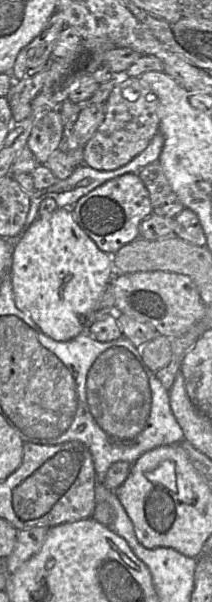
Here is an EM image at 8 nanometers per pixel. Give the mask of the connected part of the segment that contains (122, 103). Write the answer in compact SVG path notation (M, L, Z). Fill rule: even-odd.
M124 75L111 91L105 102L105 107L105 118L93 137L84 146L83 155L84 165L96 170L111 171L131 162L159 132L158 99L149 88L141 84L139 77Z

